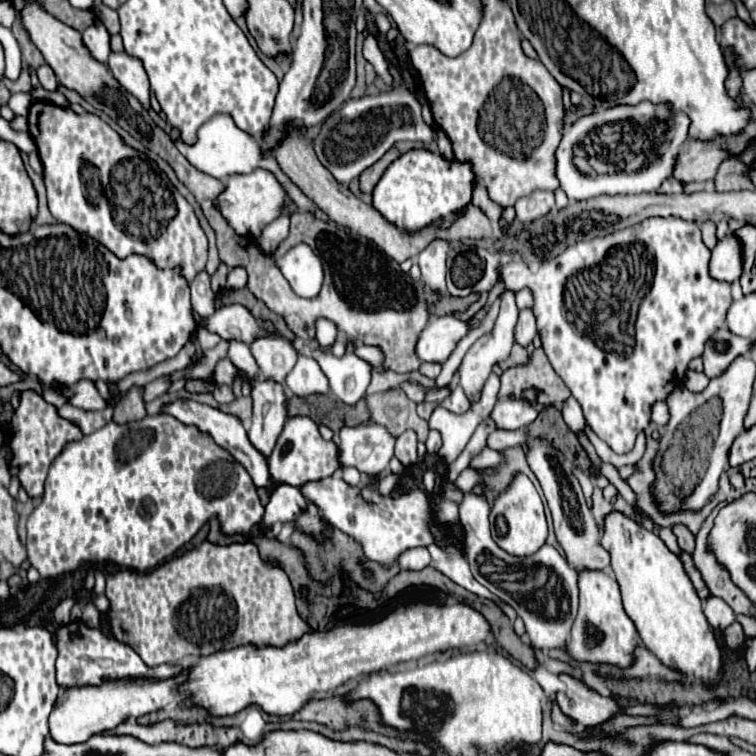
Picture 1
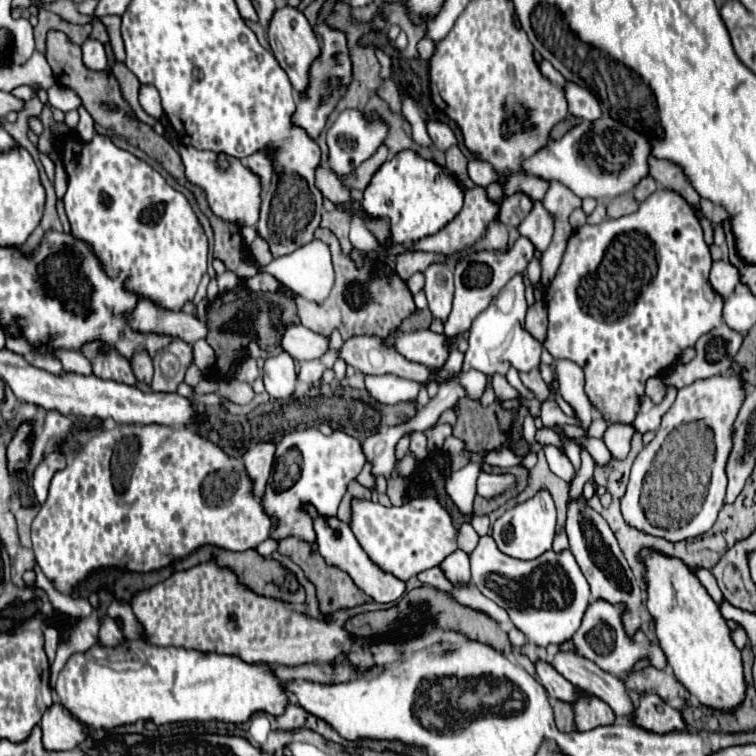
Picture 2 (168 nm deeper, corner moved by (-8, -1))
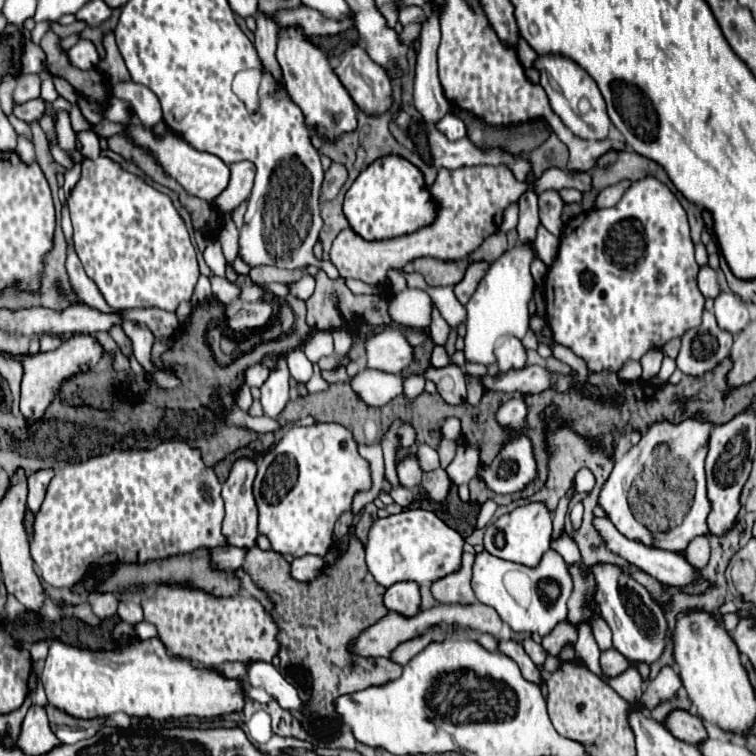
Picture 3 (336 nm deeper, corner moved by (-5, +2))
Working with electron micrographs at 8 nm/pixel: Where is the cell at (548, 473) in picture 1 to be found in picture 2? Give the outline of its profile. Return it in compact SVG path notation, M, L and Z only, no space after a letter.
M584 498L570 502L568 504L568 518L566 518L566 532L570 540L570 552L574 554L582 574L586 576L590 590L592 590L592 600L606 600L614 606L624 606L622 612L622 624L626 636L634 636L638 630L642 630L642 608L644 608L644 592L640 588L638 578L632 574L624 554L618 548L618 542L608 528L606 520L592 510Z

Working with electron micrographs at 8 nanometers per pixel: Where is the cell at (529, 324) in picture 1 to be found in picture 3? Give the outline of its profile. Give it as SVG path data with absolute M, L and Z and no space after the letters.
M507 337L505 343L499 349L495 349L495 355L501 373L509 369L523 369L527 361L527 351L517 337Z

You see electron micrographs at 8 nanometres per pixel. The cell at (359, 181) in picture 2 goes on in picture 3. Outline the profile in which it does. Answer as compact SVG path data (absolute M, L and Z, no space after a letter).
M331 163L329 171L325 171L321 197L323 199L335 199L335 195L345 185L345 181L347 181L347 167L343 163Z

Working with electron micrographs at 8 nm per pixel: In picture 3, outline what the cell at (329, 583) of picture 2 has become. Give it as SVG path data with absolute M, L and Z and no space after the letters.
M355 539L355 543L349 545L347 555L343 555L339 563L337 561L333 563L335 571L333 569L323 571L323 577L317 577L315 581L309 581L309 583L299 583L297 579L293 579L291 563L285 559L285 555L274 550L263 551L256 545L249 549L247 559L245 559L245 571L275 601L275 609L271 611L271 615L275 617L275 621L279 621L279 643L283 645L283 649L279 651L279 671L283 673L287 681L291 681L299 689L299 695L303 697L303 703L305 703L303 715L309 723L309 731L317 739L331 739L331 733L335 733L335 729L341 727L339 717L335 717L335 711L331 709L335 697L343 693L367 689L371 685L385 685L387 681L393 681L401 673L401 667L389 659L381 659L381 657L363 659L363 657L355 657L347 653L347 643L351 641L351 637L357 637L367 625L373 625L377 619L381 619L387 613L387 607L383 605L385 589L371 577L365 565L363 547L353 549L355 545L361 545L361 543L357 543Z

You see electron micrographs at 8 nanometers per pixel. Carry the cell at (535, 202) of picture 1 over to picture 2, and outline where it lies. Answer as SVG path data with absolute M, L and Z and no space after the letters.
M534 202L532 212L518 224L516 230L522 236L528 236L534 242L534 246L540 252L544 252L552 240L552 230L554 230L552 224L554 224L552 214L548 210L544 210L540 202Z

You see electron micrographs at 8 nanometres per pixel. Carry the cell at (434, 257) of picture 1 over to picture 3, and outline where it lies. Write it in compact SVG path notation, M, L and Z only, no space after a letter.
M433 305L431 325L429 325L429 335L431 335L431 339L433 339L437 345L445 345L445 341L447 341L447 337L449 337L449 331L451 331L451 327L449 327L447 321L441 317L439 309Z

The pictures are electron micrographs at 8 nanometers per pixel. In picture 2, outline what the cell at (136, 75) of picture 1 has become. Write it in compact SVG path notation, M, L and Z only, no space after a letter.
M148 84L140 86L140 106L146 114L150 114L156 120L160 120L164 114L160 100L158 100L158 90L154 86L148 86Z

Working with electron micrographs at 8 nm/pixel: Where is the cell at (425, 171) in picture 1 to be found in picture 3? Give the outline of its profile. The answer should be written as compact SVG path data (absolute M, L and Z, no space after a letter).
M385 155L377 161L373 161L351 185L351 189L345 195L345 203L343 203L343 211L345 217L351 225L351 229L361 235L367 241L375 241L375 239L393 239L393 237L401 237L401 235L409 235L413 231L419 231L423 227L429 227L439 211L437 201L431 199L431 193L427 189L427 185L423 183L423 173L419 167L415 167L411 161L399 157L399 155Z

